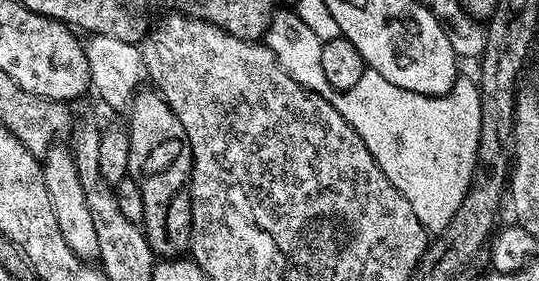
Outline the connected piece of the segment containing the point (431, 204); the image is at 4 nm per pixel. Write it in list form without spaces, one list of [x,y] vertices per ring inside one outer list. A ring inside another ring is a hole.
[[[367,70],[355,88],[341,93],[337,99],[333,101],[334,109],[346,119],[352,126],[352,130],[356,130],[356,134],[360,134],[364,146],[368,146],[368,150],[372,154],[372,158],[376,158],[380,170],[384,170],[388,182],[392,182],[392,186],[396,186],[396,190],[400,190],[400,194],[404,194],[404,198],[408,198],[408,206],[412,206],[412,211],[416,213],[416,218],[420,218],[420,222],[426,227],[427,233],[437,234],[442,232],[452,220],[452,216],[460,208],[461,203],[464,202],[465,195],[468,194],[470,184],[473,182],[475,168],[478,165],[477,144],[480,142],[481,110],[477,83],[473,79],[470,81],[466,80],[466,78],[459,78],[448,94],[444,94],[443,96],[425,96],[424,94],[416,94],[412,90],[404,90],[403,88],[392,86],[392,82],[388,82],[380,74]]]

